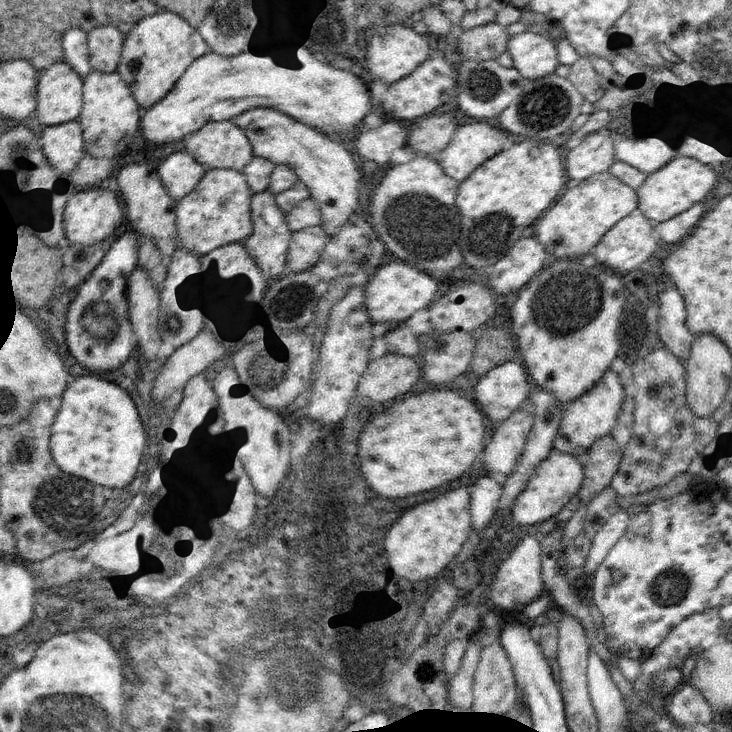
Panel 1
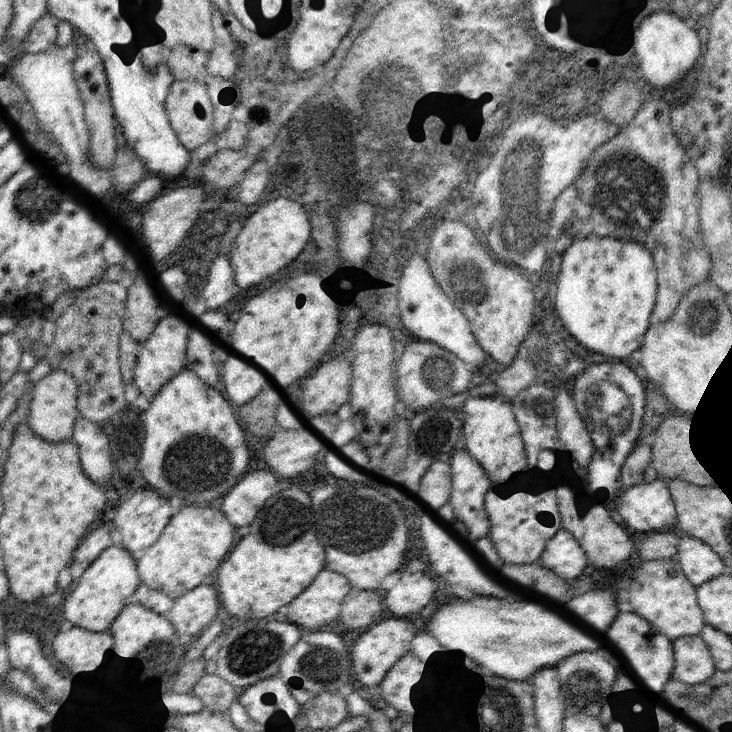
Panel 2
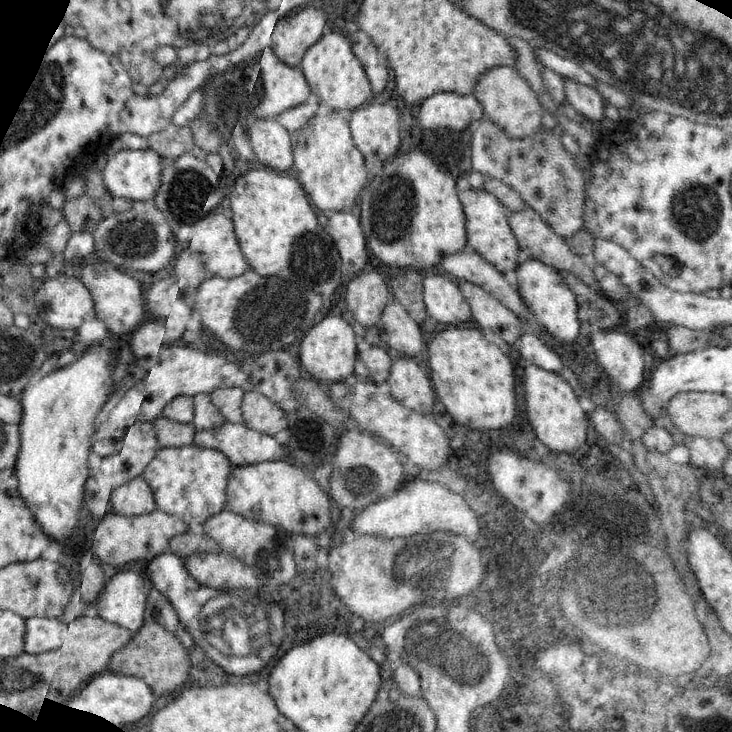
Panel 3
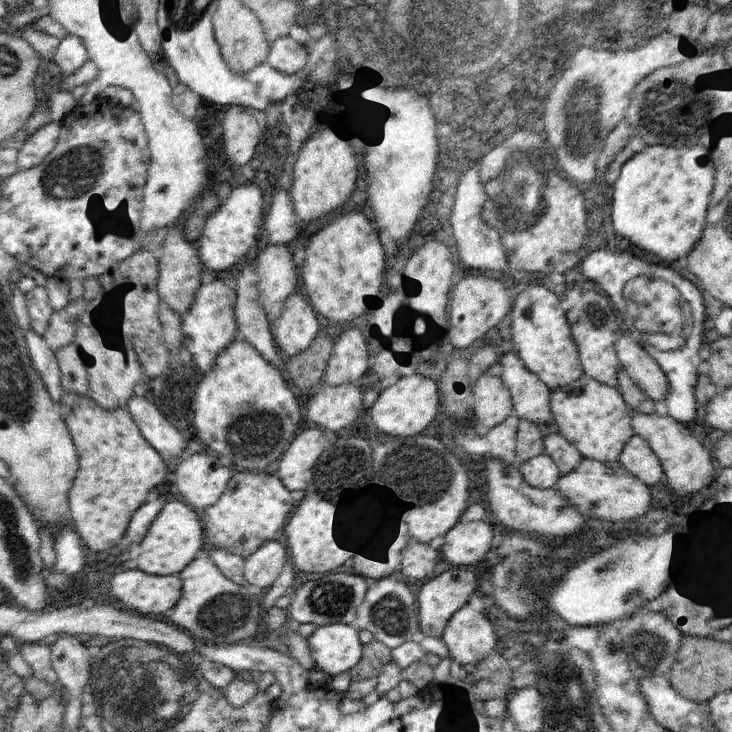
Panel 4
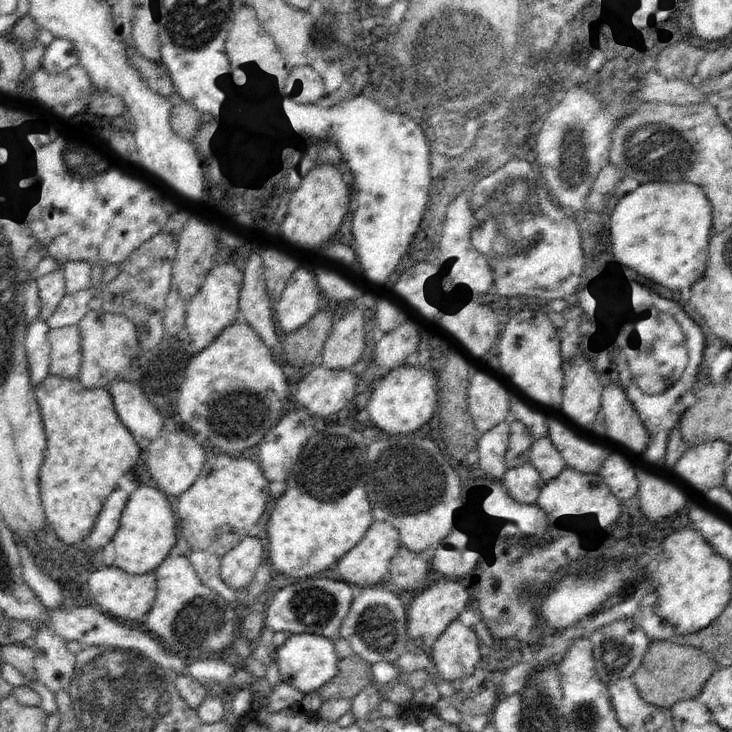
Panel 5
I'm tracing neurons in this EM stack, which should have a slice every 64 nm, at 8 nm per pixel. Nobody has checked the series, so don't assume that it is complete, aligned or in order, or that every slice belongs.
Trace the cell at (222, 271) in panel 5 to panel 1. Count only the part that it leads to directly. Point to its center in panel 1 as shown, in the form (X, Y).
(582, 421)

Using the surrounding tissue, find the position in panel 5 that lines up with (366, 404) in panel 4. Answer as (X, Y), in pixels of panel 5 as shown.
(360, 391)

